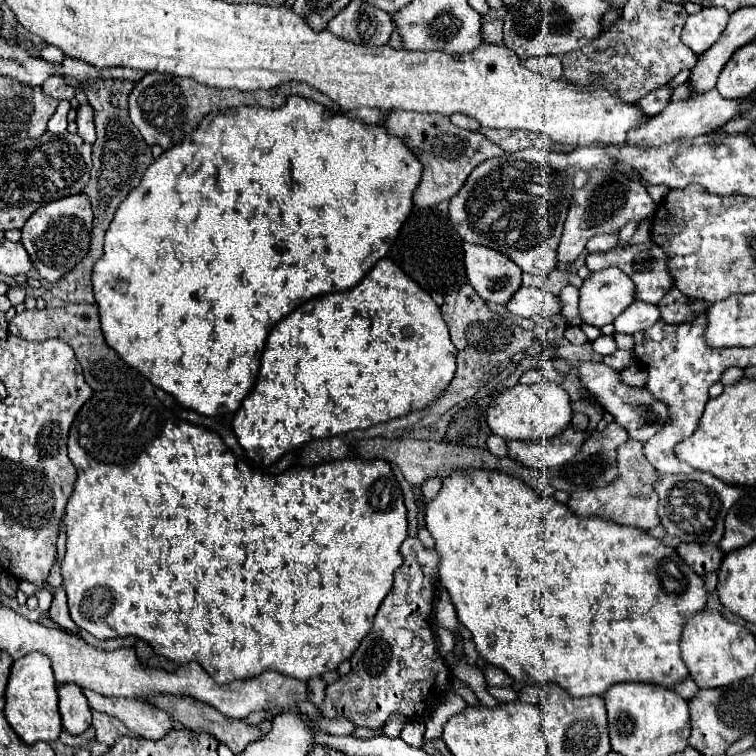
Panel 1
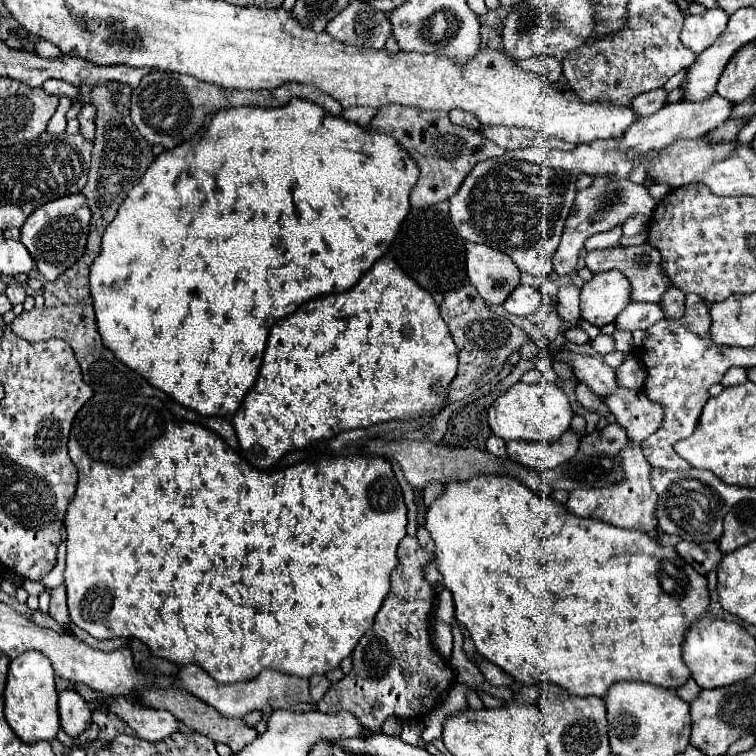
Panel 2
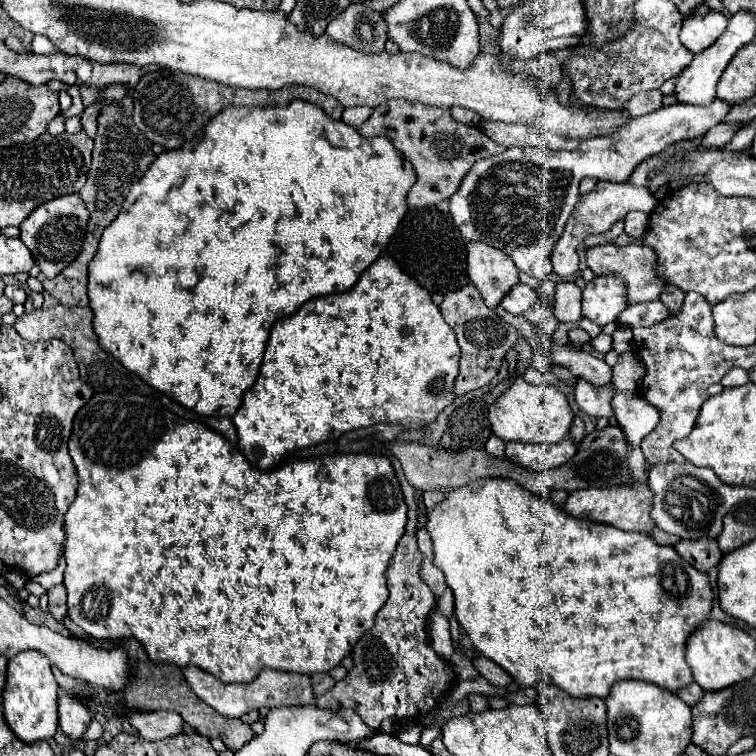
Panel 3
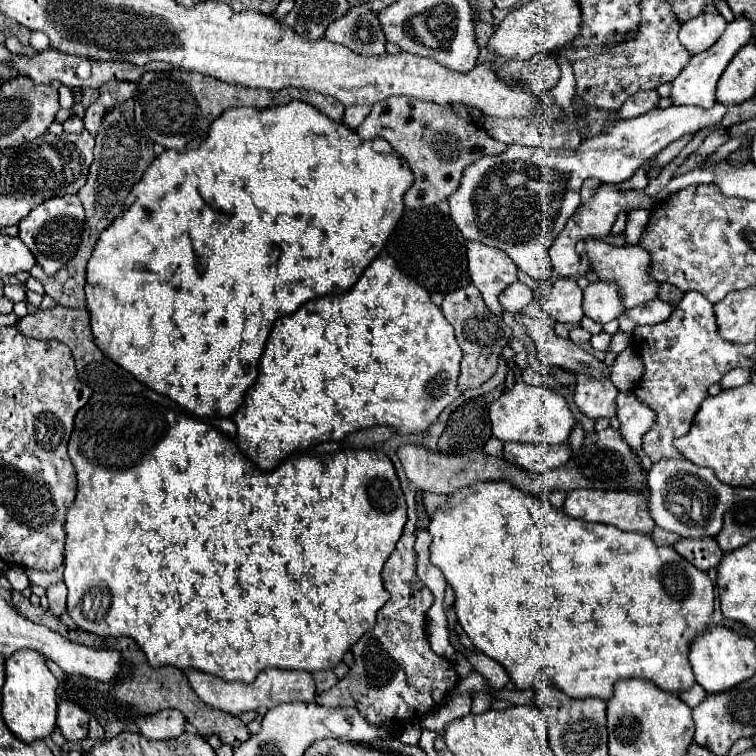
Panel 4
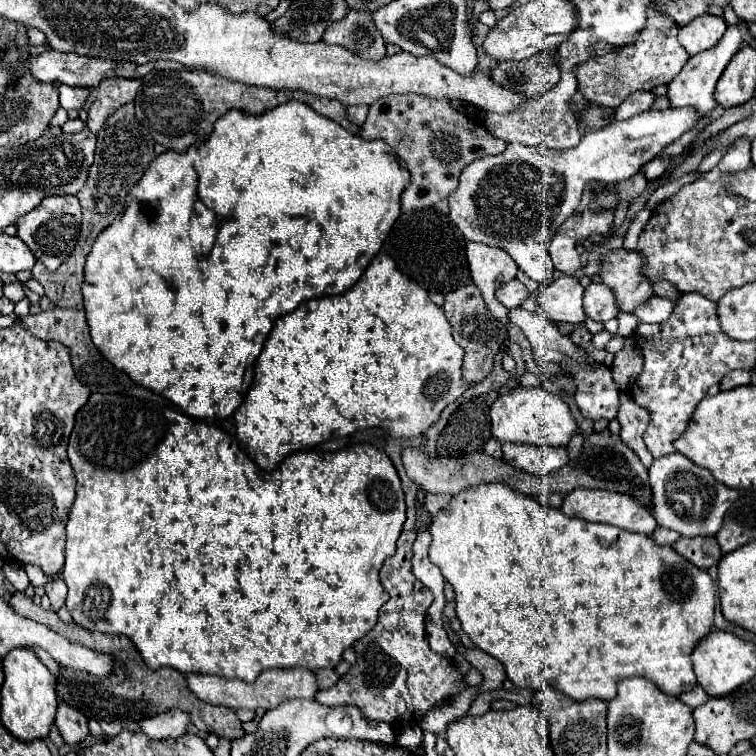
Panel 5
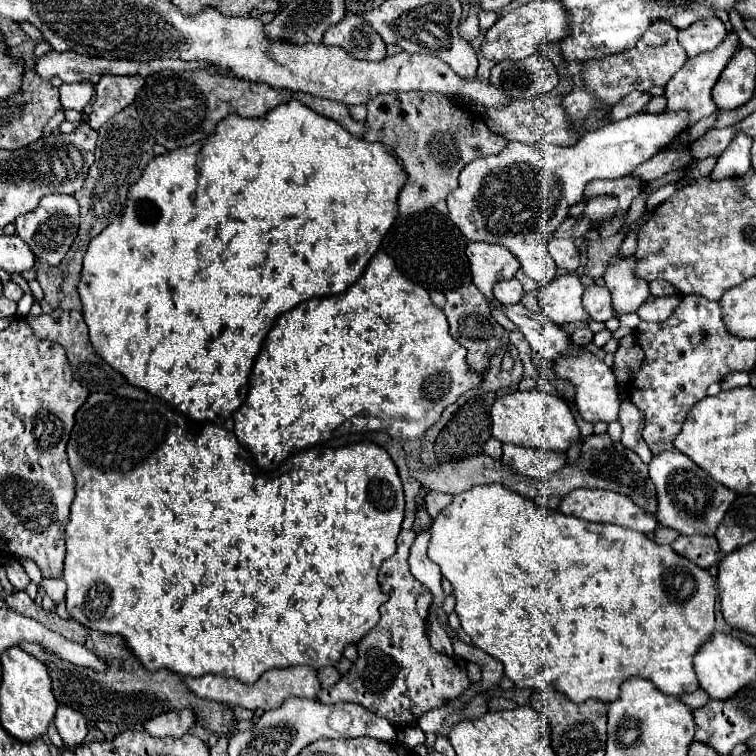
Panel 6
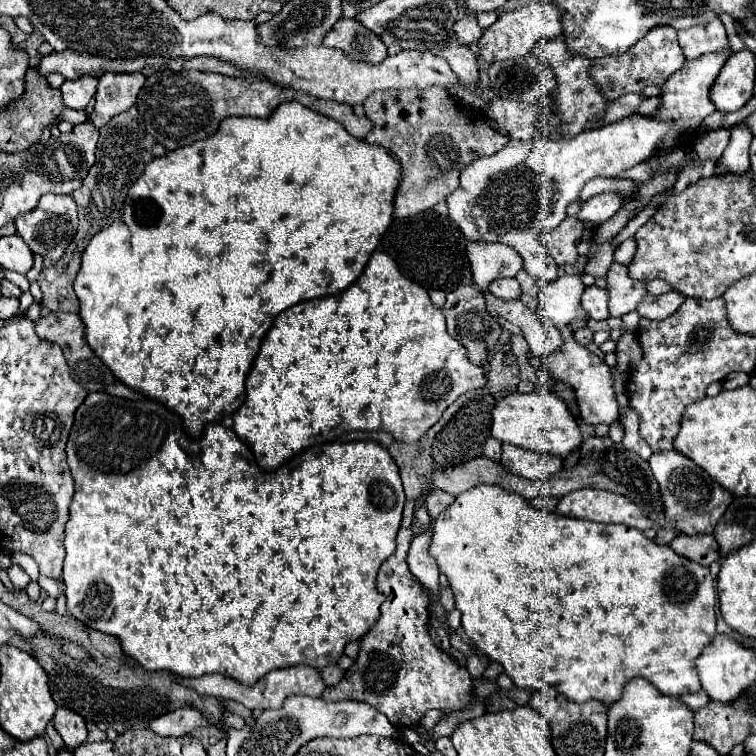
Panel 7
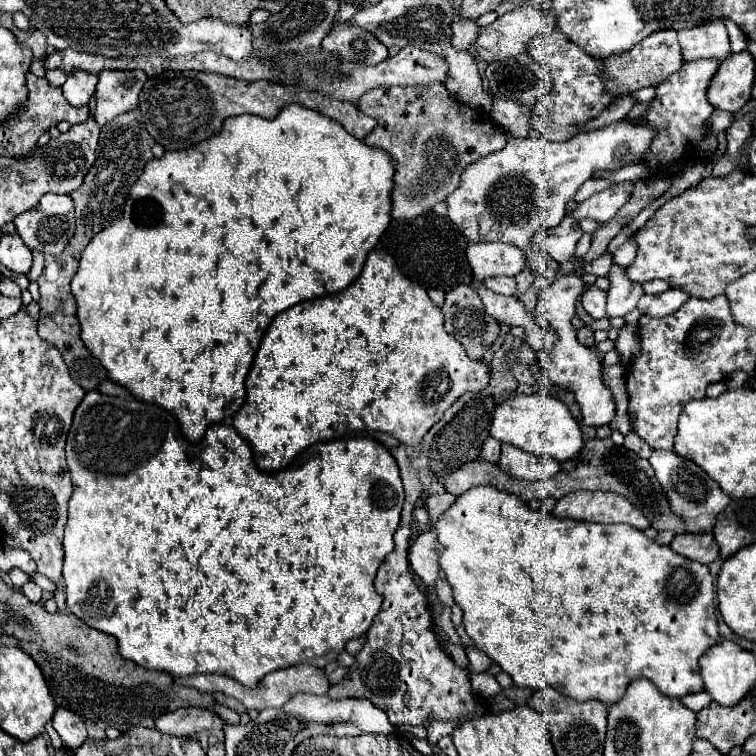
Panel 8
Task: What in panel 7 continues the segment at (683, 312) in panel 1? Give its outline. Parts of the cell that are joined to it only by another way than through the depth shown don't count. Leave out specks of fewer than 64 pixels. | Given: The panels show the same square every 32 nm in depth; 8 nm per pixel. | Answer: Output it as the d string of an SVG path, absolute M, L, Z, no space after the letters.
M652 280L652 282L646 282L646 288L648 288L648 292L654 294L654 296L660 296L660 294L672 290L672 286L670 286L668 282L664 282L664 280Z

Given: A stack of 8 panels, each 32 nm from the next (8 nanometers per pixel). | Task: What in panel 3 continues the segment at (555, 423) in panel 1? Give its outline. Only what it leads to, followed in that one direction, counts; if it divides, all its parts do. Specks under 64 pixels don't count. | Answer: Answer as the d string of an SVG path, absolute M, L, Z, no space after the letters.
M518 378L490 408L488 420L492 426L492 432L502 438L504 442L516 440L516 442L544 442L544 444L556 444L560 442L568 432L570 424L574 420L574 414L570 410L568 398L552 384L526 384L522 378Z

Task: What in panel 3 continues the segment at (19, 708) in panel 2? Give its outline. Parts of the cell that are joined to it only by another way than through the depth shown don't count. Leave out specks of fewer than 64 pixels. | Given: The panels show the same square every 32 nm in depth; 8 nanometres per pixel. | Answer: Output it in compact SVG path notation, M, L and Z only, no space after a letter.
M24 650L12 660L8 660L8 676L4 686L4 718L12 732L22 742L50 740L58 730L58 684L54 680L50 660L36 652Z

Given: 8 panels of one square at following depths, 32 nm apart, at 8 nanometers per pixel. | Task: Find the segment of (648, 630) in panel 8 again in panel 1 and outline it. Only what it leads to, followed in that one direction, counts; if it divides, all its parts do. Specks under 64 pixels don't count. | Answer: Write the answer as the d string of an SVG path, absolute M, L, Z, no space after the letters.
M452 472L452 476L444 476L438 496L426 504L424 522L434 536L436 550L442 558L440 586L450 594L460 624L464 624L472 632L472 640L480 656L488 664L504 670L514 680L524 680L526 684L556 682L570 696L582 698L602 696L612 684L618 682L648 682L670 688L688 676L688 670L680 658L678 640L686 620L706 606L704 582L690 570L690 566L678 556L674 548L662 544L650 532L636 526L620 526L608 518L576 516L566 504L560 504L554 498L538 496L536 492L532 492L532 488L528 488L528 484L502 472Z

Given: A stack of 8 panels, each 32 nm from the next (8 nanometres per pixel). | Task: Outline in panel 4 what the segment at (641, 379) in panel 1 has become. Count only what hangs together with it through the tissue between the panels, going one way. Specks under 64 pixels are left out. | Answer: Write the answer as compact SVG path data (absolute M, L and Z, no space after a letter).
M632 346L626 348L624 352L620 352L614 366L610 368L610 380L620 392L634 390L634 386L640 382L642 374L644 374L642 358Z

